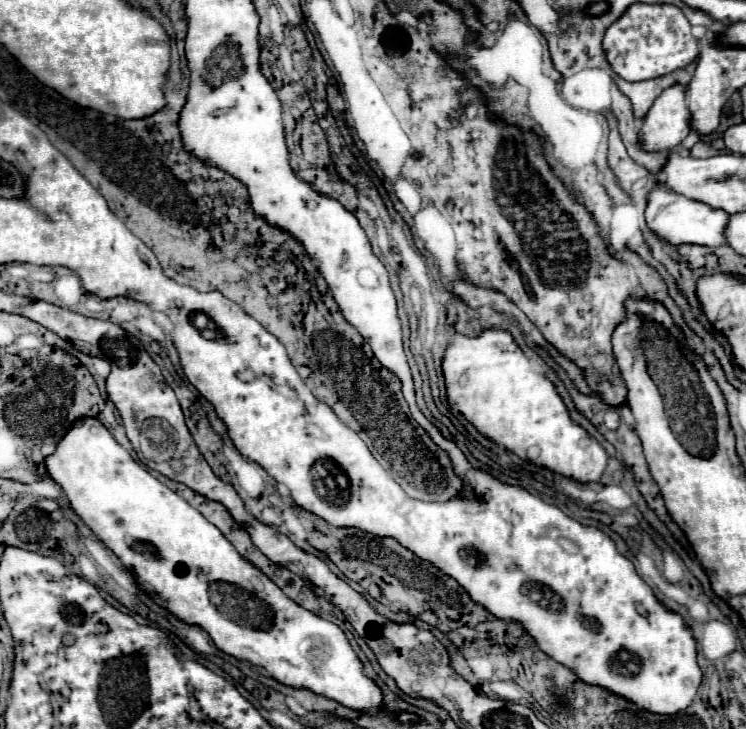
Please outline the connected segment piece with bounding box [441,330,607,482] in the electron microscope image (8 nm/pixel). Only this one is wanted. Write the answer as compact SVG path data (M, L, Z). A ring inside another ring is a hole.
M485 330L473 338L455 334L445 350L441 370L449 406L461 412L481 436L505 446L519 458L577 482L599 482L607 466L607 452L569 420L555 386L529 368L529 360L507 332Z

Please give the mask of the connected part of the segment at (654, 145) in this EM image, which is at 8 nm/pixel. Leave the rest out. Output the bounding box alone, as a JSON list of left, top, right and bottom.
[639,84,689,152]

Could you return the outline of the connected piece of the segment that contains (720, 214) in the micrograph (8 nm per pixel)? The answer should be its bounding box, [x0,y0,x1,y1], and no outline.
[645,184,729,246]

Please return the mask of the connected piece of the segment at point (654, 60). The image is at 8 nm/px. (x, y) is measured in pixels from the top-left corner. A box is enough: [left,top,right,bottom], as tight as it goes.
[603,4,699,82]

